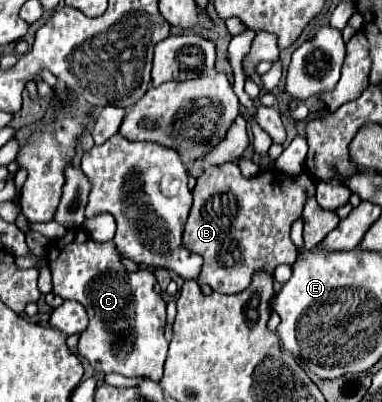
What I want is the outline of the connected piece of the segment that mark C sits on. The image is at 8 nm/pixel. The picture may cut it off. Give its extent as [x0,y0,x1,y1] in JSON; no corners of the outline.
[50,228,168,376]

